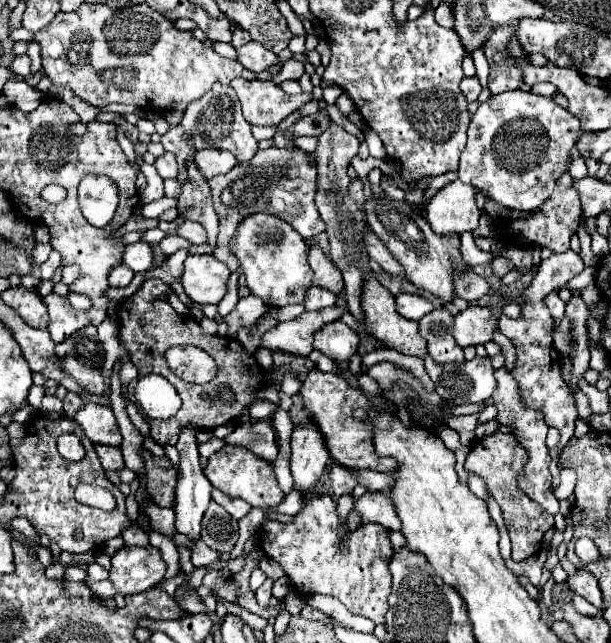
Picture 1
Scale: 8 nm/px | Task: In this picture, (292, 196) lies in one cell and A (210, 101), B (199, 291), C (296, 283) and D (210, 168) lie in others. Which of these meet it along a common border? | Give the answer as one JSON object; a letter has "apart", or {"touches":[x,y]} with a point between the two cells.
{"A":{"touches":[250,160]},"B":{"touches":[222,262]},"C":{"touches":[252,214]},"D":{"touches":[223,173]}}

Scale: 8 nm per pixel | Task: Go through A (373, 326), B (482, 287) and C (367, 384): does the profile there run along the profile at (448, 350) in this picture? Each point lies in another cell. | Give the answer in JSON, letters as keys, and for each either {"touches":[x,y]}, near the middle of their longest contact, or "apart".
{"A":{"touches":[422,337]},"B":"apart","C":"apart"}

